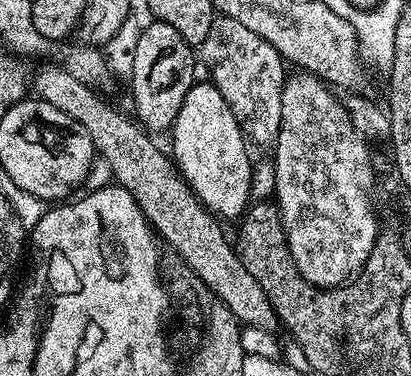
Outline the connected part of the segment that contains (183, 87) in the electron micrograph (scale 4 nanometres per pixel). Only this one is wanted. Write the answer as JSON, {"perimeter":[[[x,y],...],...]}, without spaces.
{"perimeter":[[[151,21],[144,26],[143,32],[139,34],[137,49],[133,53],[133,69],[129,82],[131,99],[135,102],[134,114],[148,132],[166,132],[174,126],[177,113],[192,83],[197,79],[195,63],[197,67],[196,52],[184,41],[181,33],[173,29],[173,25]]]}

